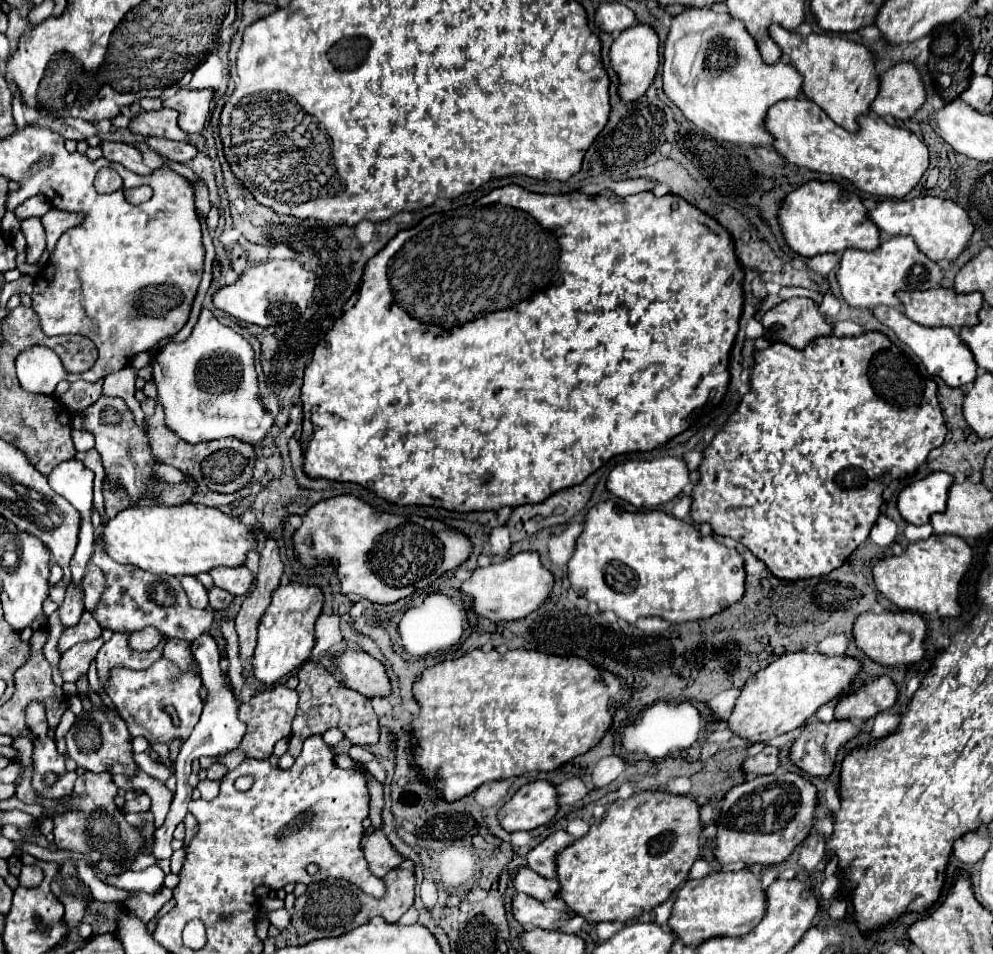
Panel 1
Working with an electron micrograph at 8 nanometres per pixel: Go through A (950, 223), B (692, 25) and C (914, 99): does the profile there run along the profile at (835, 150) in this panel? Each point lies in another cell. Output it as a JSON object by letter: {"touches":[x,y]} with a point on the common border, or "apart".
{"A":{"touches":[891,197]},"B":{"touches":[766,115]},"C":{"touches":[876,114]}}

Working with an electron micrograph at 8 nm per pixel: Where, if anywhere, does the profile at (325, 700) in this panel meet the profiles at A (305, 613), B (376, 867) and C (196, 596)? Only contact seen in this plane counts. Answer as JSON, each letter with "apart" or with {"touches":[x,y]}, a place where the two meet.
{"A":{"touches":[301,665]},"B":"apart","C":"apart"}

